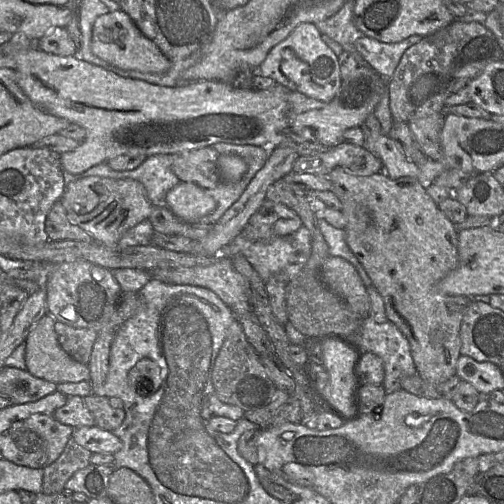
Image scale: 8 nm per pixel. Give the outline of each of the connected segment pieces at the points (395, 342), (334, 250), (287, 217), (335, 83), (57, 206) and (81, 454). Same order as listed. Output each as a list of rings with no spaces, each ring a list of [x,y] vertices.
[[[371,317],[363,320],[354,340],[365,352],[379,356],[384,363],[385,378],[383,386],[386,394],[400,387],[400,380],[417,373],[410,344],[404,334],[390,321],[379,324]]]
[[[318,217],[317,220],[321,233],[328,245],[329,256],[340,257],[348,261],[358,272],[366,288],[373,286],[370,277],[345,241],[345,231],[330,225],[324,218]]]
[[[266,199],[250,217],[243,229],[243,236],[252,240],[266,240],[290,235],[302,225],[302,220],[293,210]]]
[[[305,23],[284,41],[273,48],[255,70],[255,74],[273,79],[290,91],[302,93],[310,98],[329,102],[342,86],[338,56],[323,41],[323,34],[313,23]]]
[[[60,200],[56,201],[46,218],[45,230],[49,240],[75,240],[90,242],[92,237],[67,217],[66,210]]]
[[[71,437],[61,455],[43,468],[42,493],[54,495],[65,489],[66,482],[75,472],[87,467],[92,452]]]

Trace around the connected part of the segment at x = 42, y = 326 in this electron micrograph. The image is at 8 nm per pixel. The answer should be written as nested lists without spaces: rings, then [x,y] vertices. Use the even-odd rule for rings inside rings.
[[[45,314],[29,332],[25,340],[26,370],[56,384],[90,380],[88,364],[74,360],[60,346],[55,322],[52,315]]]

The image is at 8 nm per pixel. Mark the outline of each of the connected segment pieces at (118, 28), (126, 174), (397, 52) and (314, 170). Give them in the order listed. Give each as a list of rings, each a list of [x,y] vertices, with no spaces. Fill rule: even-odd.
[[[122,10],[109,11],[96,18],[92,27],[91,50],[94,55],[122,70],[136,70],[146,73],[165,73],[171,61],[157,45],[147,38]]]
[[[156,154],[149,156],[134,170],[114,171],[107,162],[92,166],[79,174],[71,174],[63,170],[65,186],[83,177],[99,176],[104,178],[137,180],[144,186],[152,205],[166,207],[166,195],[180,180],[172,171],[172,154]]]
[[[413,35],[397,43],[384,43],[363,36],[355,43],[355,48],[373,70],[389,81],[406,50],[422,39],[420,35]]]
[[[347,141],[329,147],[321,153],[299,155],[292,171],[327,176],[337,167],[355,176],[370,176],[383,171],[383,163],[375,154],[364,146]]]

